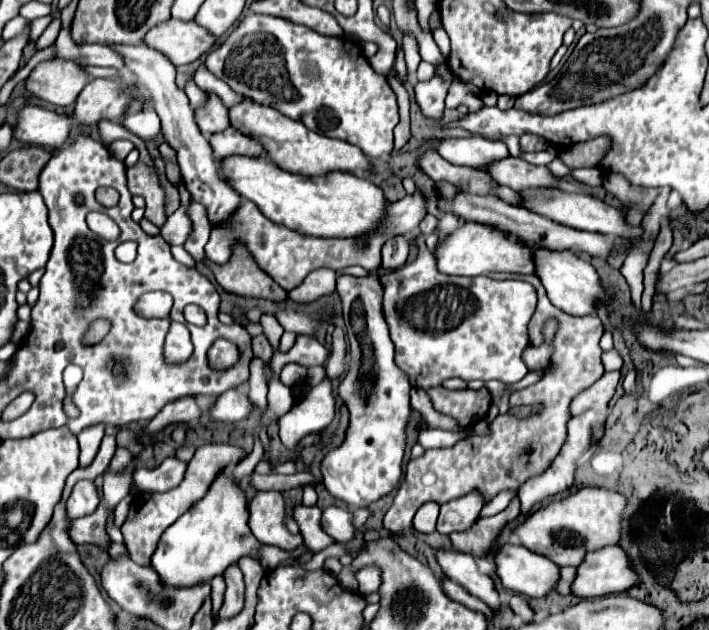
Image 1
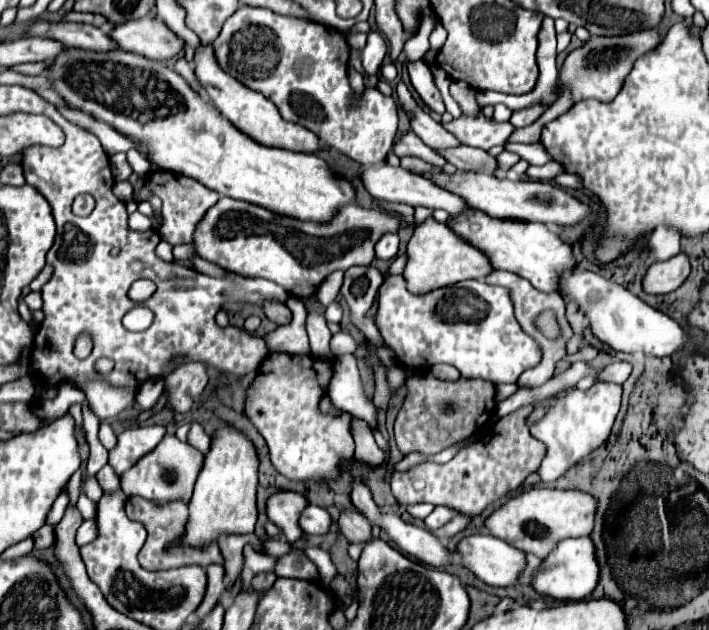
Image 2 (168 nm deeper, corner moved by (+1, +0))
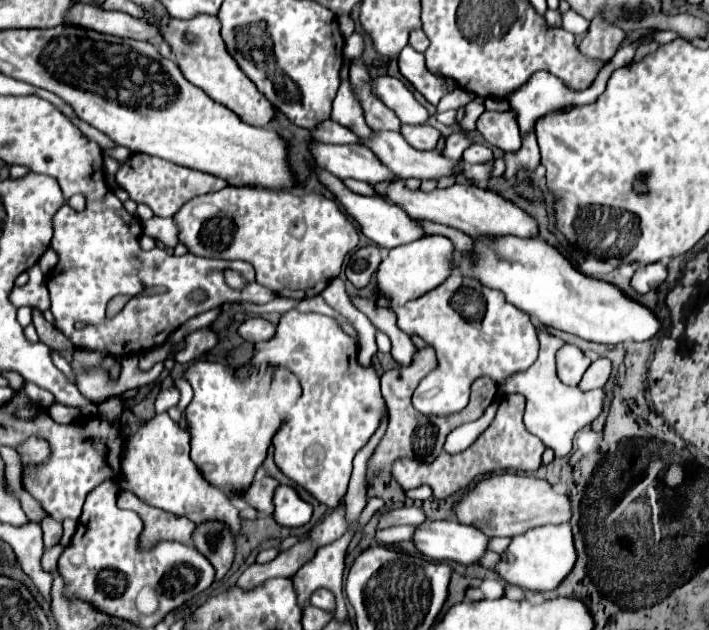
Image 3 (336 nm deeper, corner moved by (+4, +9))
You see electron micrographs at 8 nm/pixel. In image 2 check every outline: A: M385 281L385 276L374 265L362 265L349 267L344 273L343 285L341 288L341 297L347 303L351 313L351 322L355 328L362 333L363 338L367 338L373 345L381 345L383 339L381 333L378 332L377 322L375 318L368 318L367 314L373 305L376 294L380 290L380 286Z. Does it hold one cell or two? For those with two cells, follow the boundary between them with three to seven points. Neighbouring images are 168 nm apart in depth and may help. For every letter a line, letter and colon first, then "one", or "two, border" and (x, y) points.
A: one

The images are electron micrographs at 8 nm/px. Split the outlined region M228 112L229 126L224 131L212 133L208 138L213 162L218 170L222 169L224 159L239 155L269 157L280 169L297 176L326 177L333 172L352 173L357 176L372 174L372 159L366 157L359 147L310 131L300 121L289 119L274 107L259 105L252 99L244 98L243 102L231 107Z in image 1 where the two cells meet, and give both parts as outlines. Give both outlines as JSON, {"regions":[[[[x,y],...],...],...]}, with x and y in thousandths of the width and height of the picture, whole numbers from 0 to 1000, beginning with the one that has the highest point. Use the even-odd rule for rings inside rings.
{"regions":[[[[344,156],[343,162],[326,170],[322,178],[324,198],[371,227],[379,252],[401,271],[430,281],[460,281],[470,273],[496,275],[504,279],[525,276],[525,252],[516,249],[506,233],[437,208],[423,192],[408,189],[386,170],[365,167],[355,157]]],[[[324,198],[316,208],[299,211],[293,219],[299,237],[299,251],[307,270],[313,268],[316,252],[337,246],[341,249],[379,249],[371,227],[358,217],[350,217],[341,206]]]]}

